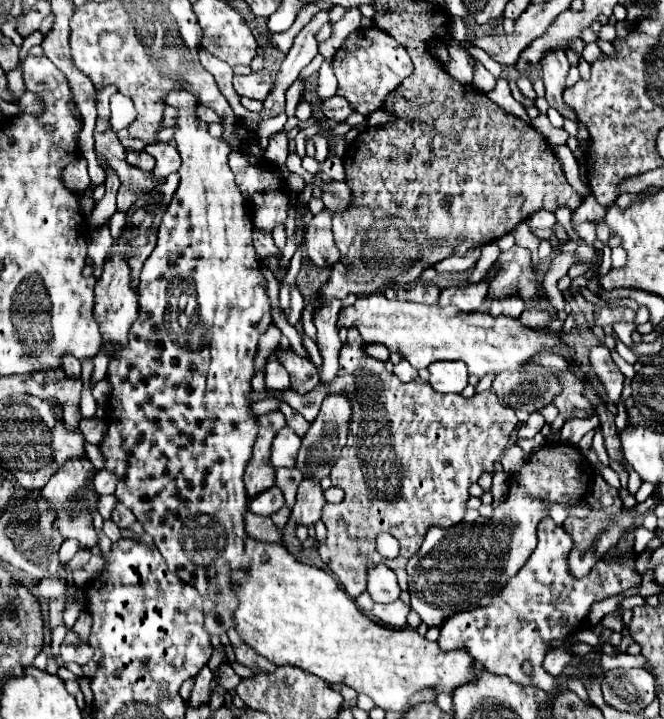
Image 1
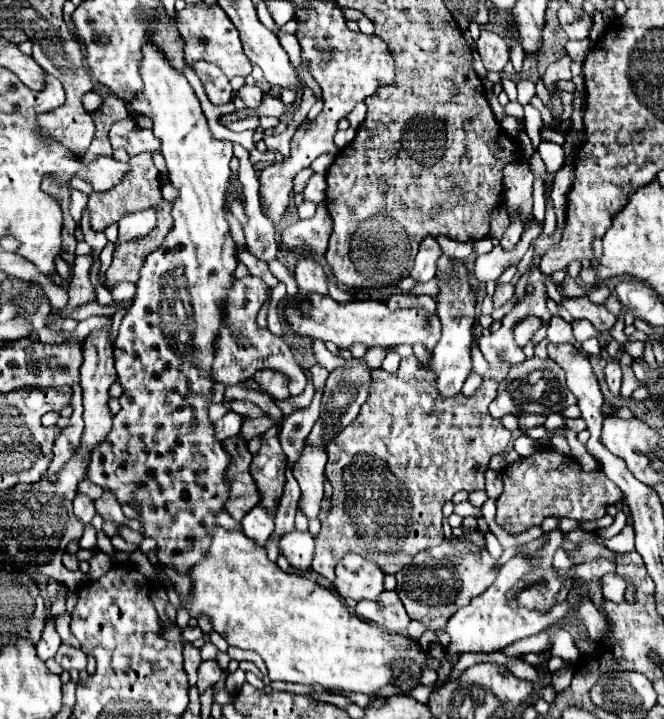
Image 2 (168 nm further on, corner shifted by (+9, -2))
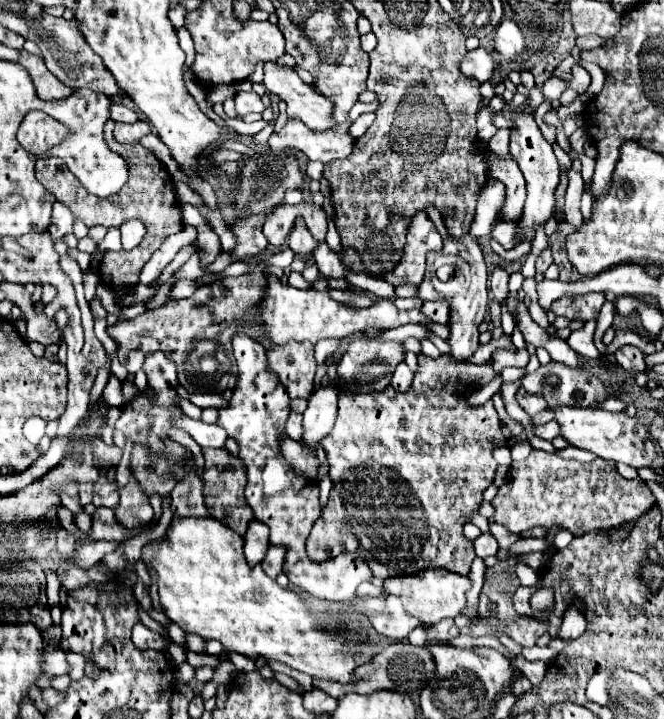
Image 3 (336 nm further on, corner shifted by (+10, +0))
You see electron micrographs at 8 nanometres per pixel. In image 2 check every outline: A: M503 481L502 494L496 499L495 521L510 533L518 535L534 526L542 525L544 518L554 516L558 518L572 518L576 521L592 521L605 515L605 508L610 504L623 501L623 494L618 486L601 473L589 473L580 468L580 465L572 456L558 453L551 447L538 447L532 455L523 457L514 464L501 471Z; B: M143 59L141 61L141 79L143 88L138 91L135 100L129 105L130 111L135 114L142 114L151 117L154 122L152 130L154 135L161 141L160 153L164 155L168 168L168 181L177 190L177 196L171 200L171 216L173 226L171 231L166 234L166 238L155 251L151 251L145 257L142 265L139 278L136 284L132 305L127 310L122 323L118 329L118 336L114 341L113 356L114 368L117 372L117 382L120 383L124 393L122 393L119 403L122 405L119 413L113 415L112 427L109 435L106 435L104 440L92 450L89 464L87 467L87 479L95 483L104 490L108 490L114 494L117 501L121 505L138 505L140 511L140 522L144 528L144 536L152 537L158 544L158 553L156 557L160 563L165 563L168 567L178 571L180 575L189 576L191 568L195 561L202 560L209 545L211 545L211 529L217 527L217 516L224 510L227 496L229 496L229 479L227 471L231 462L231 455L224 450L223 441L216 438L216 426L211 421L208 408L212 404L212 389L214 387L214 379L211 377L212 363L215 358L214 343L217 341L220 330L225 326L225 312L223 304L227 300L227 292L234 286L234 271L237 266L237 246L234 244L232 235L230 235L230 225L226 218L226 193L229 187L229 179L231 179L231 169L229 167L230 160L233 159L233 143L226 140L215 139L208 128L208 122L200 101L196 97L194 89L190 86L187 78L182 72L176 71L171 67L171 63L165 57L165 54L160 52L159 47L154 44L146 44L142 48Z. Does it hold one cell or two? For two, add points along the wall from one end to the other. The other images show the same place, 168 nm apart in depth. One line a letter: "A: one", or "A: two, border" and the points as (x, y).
A: one
B: one

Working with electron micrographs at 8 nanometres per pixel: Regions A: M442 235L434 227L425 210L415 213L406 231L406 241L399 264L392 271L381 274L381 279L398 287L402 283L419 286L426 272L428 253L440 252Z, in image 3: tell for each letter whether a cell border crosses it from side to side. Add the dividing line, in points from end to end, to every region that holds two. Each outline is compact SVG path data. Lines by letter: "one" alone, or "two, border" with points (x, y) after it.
A: one

